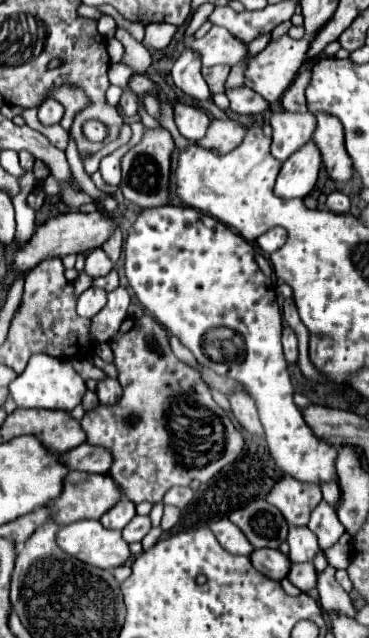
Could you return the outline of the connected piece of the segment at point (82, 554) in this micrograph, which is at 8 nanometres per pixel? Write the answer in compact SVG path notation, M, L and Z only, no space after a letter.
M77 520L61 526L57 532L57 544L69 556L105 570L125 564L131 556L121 532L105 530L99 520Z

